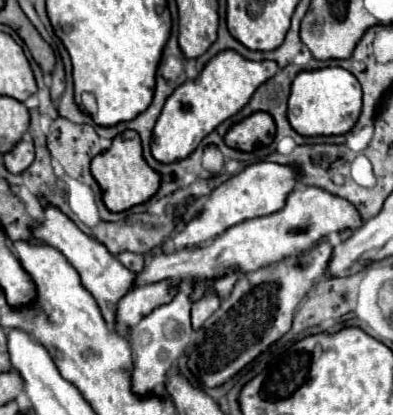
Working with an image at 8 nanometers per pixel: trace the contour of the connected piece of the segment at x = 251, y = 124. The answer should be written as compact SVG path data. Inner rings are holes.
M253 113L233 129L227 131L225 143L231 149L253 151L257 145L271 145L275 135L275 121L269 113Z

